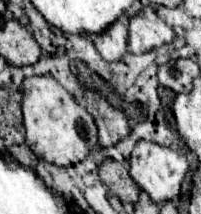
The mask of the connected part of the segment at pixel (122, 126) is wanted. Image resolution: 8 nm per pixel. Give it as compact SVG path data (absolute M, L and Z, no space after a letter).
M84 91L84 107L94 117L98 125L98 139L102 147L116 145L126 133L130 133L130 125L126 115L120 109L108 105L108 101L96 91Z

